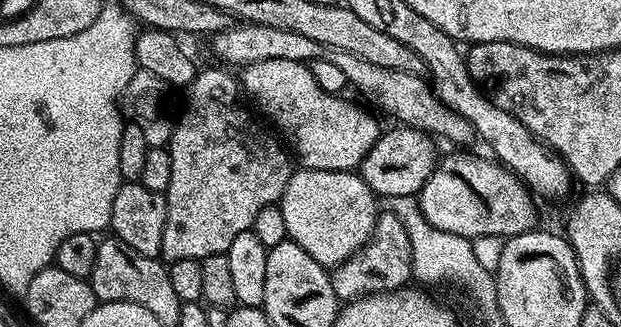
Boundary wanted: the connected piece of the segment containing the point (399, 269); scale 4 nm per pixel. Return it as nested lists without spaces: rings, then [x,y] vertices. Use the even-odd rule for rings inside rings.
[[[390,211],[377,214],[377,226],[361,252],[356,253],[345,264],[330,272],[331,287],[335,287],[338,302],[357,301],[373,293],[390,293],[393,289],[406,288],[414,280],[412,271],[412,243],[403,223]]]

